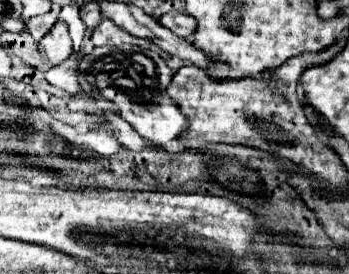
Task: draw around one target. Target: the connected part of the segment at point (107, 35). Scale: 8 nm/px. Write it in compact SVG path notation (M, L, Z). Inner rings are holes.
M103 19L93 35L91 35L91 43L95 47L101 47L101 45L123 45L123 43L131 43L131 45L139 45L143 49L153 49L153 43L149 39L135 39L133 35L127 35L127 31L121 31L121 27L115 27L115 23L111 23L111 19Z

